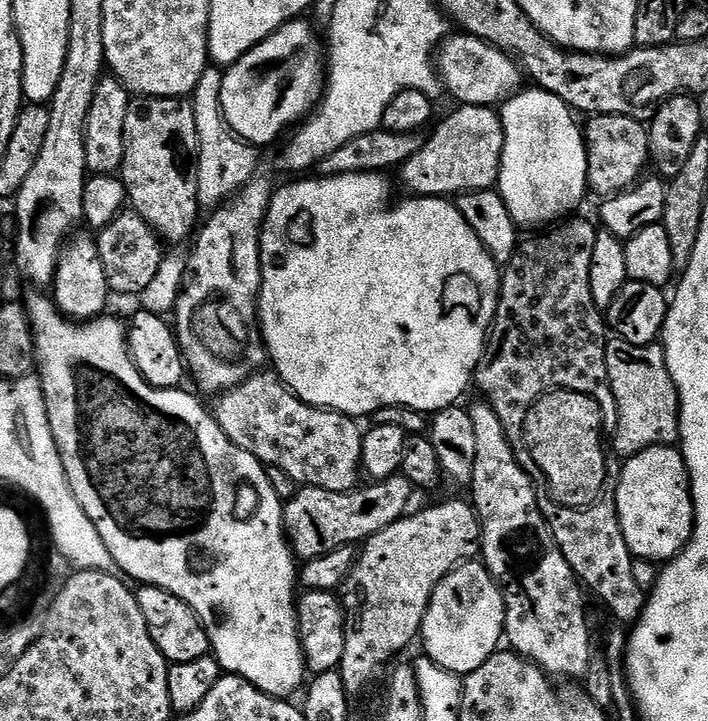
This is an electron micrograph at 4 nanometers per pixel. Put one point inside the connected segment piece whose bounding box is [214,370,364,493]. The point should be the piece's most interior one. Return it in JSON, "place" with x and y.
{"place":[319,448]}

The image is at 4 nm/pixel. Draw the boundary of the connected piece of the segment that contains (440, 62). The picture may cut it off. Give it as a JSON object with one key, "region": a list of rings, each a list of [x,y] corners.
{"region":[[[467,33],[452,34],[445,39],[437,51],[436,65],[441,85],[459,105],[501,105],[516,94],[524,80],[520,68],[508,55]]]}

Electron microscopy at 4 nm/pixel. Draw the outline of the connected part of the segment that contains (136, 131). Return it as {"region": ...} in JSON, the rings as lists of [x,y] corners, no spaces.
{"region":[[[141,96],[133,99],[126,110],[124,137],[126,154],[119,175],[123,179],[124,189],[128,191],[127,203],[131,211],[138,213],[156,231],[161,241],[169,245],[172,243],[172,246],[180,246],[188,235],[189,239],[197,231],[201,223],[200,215],[202,215],[196,173],[196,155],[200,153],[200,147],[198,130],[194,126],[191,99],[162,98],[161,96]]]}

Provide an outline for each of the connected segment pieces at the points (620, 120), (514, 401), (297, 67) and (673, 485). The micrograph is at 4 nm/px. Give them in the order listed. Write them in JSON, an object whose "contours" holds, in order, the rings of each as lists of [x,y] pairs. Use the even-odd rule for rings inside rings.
{"contours":[[[[618,114],[589,115],[587,120],[588,125],[585,123],[582,131],[588,151],[588,192],[607,198],[628,191],[645,175],[644,167],[647,169],[650,164],[649,129],[645,121]]],[[[571,220],[564,222],[569,224],[561,223],[541,231],[544,232],[541,236],[521,239],[510,262],[503,265],[496,317],[492,320],[488,342],[484,346],[484,358],[474,377],[475,387],[480,387],[479,395],[487,400],[494,414],[498,414],[502,430],[506,430],[506,438],[522,470],[532,466],[530,462],[522,462],[528,460],[524,454],[518,454],[520,424],[524,418],[522,400],[532,400],[534,394],[542,394],[550,386],[554,392],[566,392],[572,396],[604,396],[604,402],[614,402],[604,361],[606,316],[594,302],[594,294],[590,294],[590,258],[594,254],[598,228],[588,220]]],[[[297,18],[283,24],[223,73],[224,81],[218,85],[222,119],[241,141],[272,144],[295,120],[303,121],[319,105],[326,87],[326,56],[322,51],[321,37],[320,40],[316,37],[315,30],[306,21]]],[[[656,444],[623,461],[624,469],[618,472],[616,486],[616,513],[626,546],[633,557],[653,562],[667,562],[675,558],[692,536],[692,488],[688,484],[688,471],[679,447]]]]}

